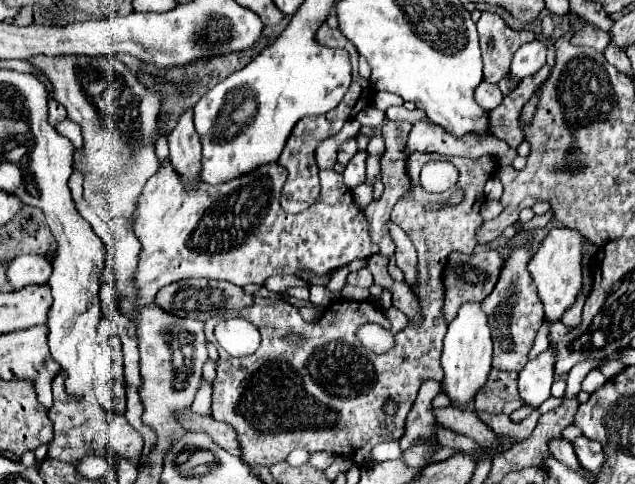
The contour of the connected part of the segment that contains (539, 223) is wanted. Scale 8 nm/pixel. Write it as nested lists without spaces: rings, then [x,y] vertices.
[[[550,209],[543,215],[535,215],[530,221],[523,224],[523,229],[536,229],[536,228],[544,228],[547,226],[548,222],[551,221],[552,217],[554,216],[554,212]]]

